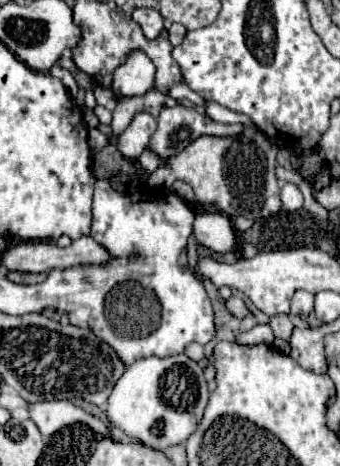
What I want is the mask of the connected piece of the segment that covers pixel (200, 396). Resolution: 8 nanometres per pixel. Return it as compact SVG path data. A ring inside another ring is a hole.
M185 354L167 356L167 358L145 358L137 360L135 364L127 366L123 376L117 380L109 400L107 400L107 418L113 426L121 428L127 436L139 440L151 450L165 450L169 446L177 446L187 442L187 438L197 430L199 422L203 420L205 406L209 402L209 390L203 376L203 368L197 360L191 360ZM173 368L179 368L179 372L189 372L185 380L191 380L193 384L193 398L187 404L173 402L173 396L163 396L167 390L167 378L171 376Z

